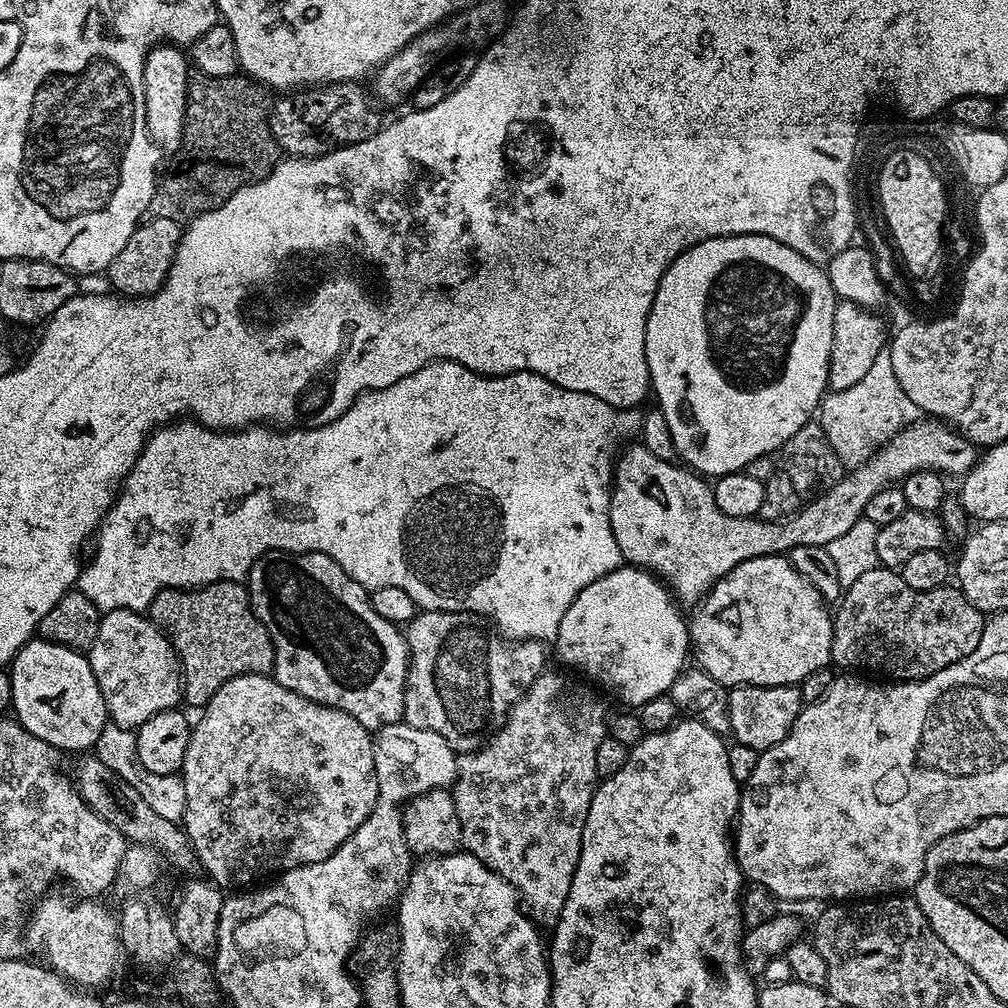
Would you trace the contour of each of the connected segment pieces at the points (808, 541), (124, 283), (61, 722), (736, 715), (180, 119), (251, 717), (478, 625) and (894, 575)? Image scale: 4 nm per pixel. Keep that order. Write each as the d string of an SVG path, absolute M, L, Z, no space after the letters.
M921 418L915 424L904 427L887 444L883 444L866 463L851 469L841 478L838 486L834 486L829 492L822 493L814 500L807 501L791 518L777 521L730 518L722 514L722 510L718 510L718 502L714 502L712 484L705 477L679 463L662 461L657 455L650 454L641 442L632 443L619 453L614 464L610 526L614 530L614 538L618 542L621 557L629 565L643 568L645 572L659 576L674 593L677 601L684 606L699 605L708 591L727 572L734 570L734 566L750 558L787 554L794 546L827 546L830 542L834 542L834 538L842 538L861 520L866 510L866 502L870 502L873 494L878 494L878 490L883 488L899 485L907 476L918 470L931 468L933 472L960 478L975 467L978 461L977 445L968 440L963 433L956 431L943 419Z
M152 216L137 224L134 234L130 234L130 242L126 242L126 246L114 254L106 270L106 277L112 283L111 291L125 298L153 296L170 274L181 235L182 224L179 220Z
M33 638L12 659L10 675L11 711L27 732L57 750L65 748L68 752L80 754L95 749L98 734L102 734L109 719L102 690L98 690L94 670L85 653Z
M737 684L728 693L730 736L735 743L750 746L755 752L765 752L767 748L778 746L794 726L802 701L799 687L758 686L757 684Z
M167 42L158 44L144 55L144 105L148 137L154 141L161 153L179 153L184 140L184 111L188 97L190 60L183 47Z
M249 674L227 680L213 694L210 702L204 705L199 716L200 721L192 724L192 737L186 746L186 758L182 769L182 779L186 786L186 810L182 827L198 854L200 867L206 873L207 879L221 889L240 890L245 886L255 885L257 883L255 880L259 876L272 878L277 874L289 872L292 868L322 862L322 858L334 854L334 850L338 850L338 846L342 846L342 842L346 842L346 838L350 838L350 834L354 834L354 830L358 830L358 826L362 826L362 822L366 822L368 815L376 809L376 802L380 799L380 795L378 778L374 770L372 749L374 736L369 729L362 726L362 722L350 718L350 714L314 702L294 690L286 690L286 686L279 684L271 675Z
M417 611L406 626L408 677L404 687L403 723L442 734L453 752L473 752L489 735L504 727L508 712L545 671L545 645L538 640L509 643L486 616L477 612Z
M878 566L874 570L866 570L866 574L858 578L858 582L847 585L835 605L831 663L837 669L840 667L840 670L881 672L884 675L881 677L891 678L896 682L923 680L925 676L932 676L935 672L949 668L954 662L969 656L982 638L985 619L985 613L976 609L964 597L959 587L945 586L938 590L914 590L914 586L906 586L899 571Z

